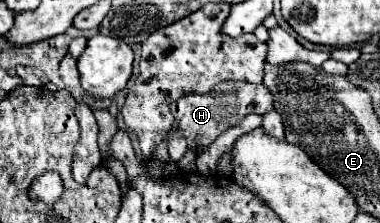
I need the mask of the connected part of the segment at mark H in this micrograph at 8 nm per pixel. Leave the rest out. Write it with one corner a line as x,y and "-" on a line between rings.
225,81
213,89
213,93
207,95
185,95
179,101
171,105
171,111
179,123
179,129
183,131
187,139
187,147
193,153
201,153
207,149
221,133
227,129
235,127
245,115
255,113
263,115
273,109
273,99
269,89
263,85
253,85
253,83
241,83
241,81

